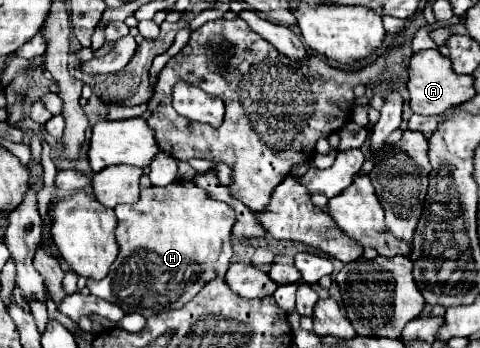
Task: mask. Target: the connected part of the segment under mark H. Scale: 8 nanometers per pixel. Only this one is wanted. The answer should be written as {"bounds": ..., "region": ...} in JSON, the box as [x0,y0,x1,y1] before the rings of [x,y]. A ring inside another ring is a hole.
{"bounds":[86,180,234,318],"region":[[[174,180],[162,188],[144,188],[136,204],[116,206],[116,216],[120,254],[108,276],[104,280],[88,280],[86,288],[98,298],[118,304],[126,314],[138,312],[150,318],[152,314],[180,308],[206,282],[224,276],[230,266],[234,210],[226,202],[212,200],[194,182]]]}

